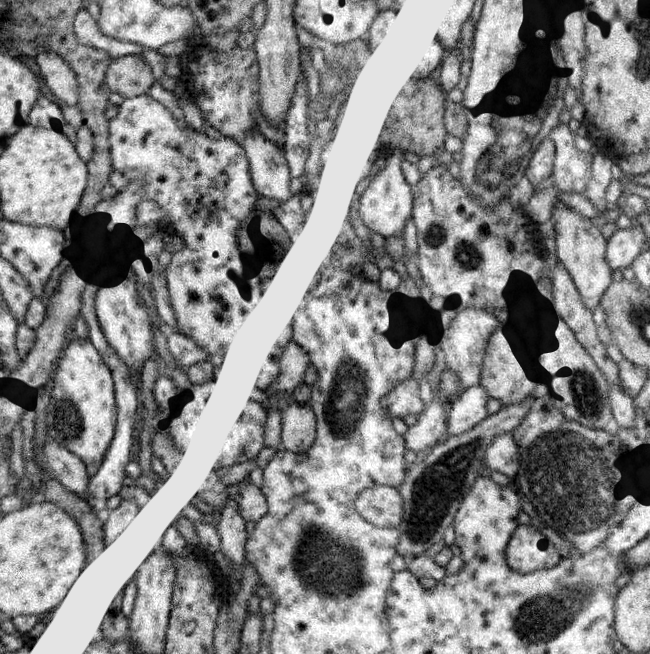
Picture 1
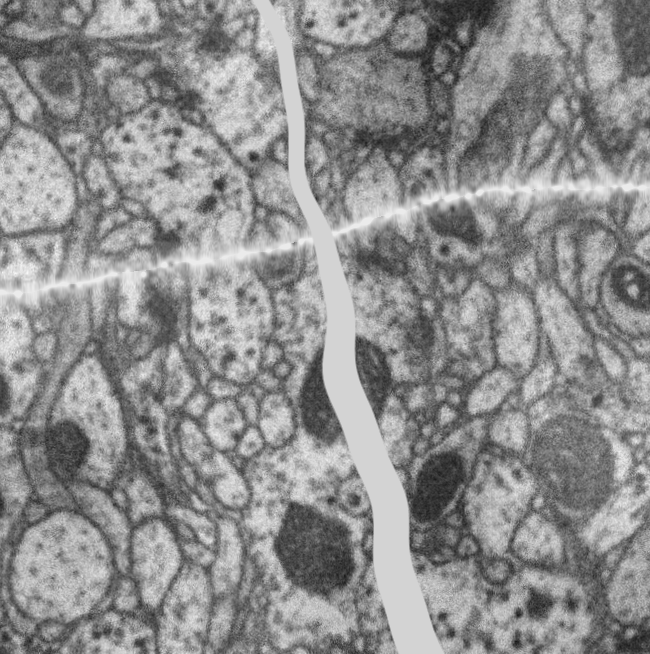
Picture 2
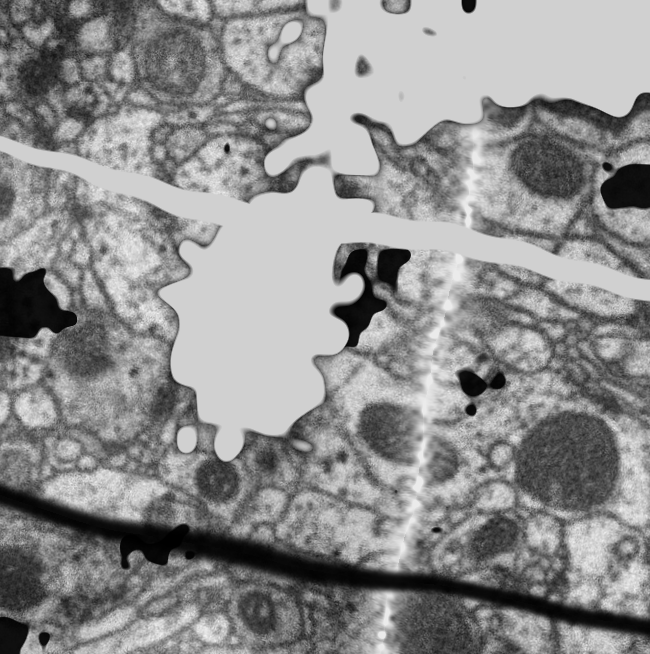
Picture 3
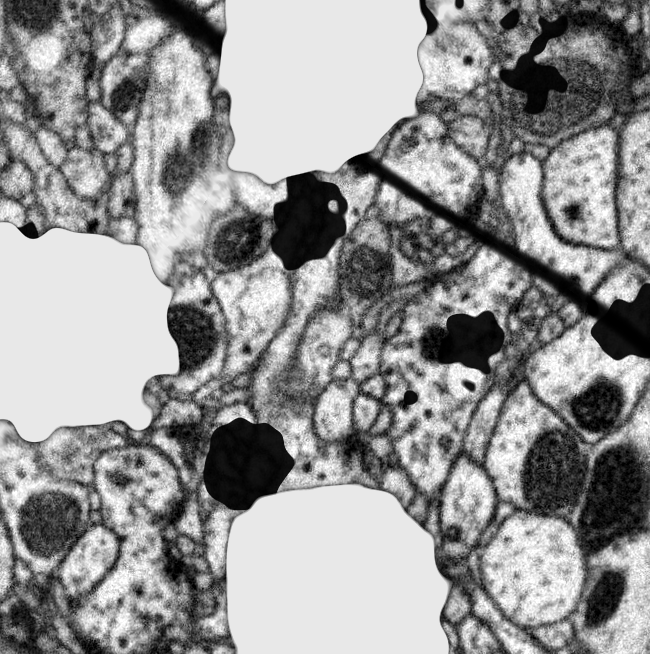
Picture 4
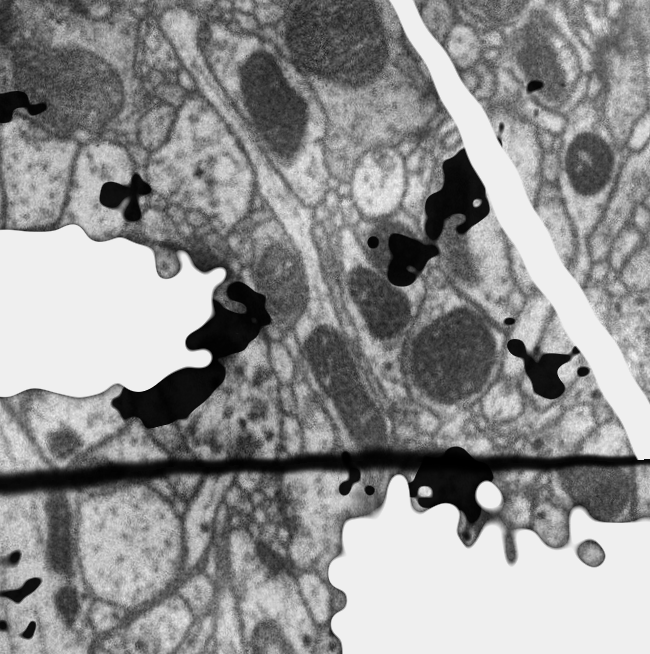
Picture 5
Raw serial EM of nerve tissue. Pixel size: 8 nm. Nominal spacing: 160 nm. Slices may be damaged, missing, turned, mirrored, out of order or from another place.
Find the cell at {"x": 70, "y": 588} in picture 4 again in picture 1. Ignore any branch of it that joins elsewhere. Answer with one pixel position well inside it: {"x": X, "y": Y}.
{"x": 527, "y": 550}

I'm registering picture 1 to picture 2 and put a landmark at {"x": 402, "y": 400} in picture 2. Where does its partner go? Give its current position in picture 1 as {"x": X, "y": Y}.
{"x": 388, "y": 409}

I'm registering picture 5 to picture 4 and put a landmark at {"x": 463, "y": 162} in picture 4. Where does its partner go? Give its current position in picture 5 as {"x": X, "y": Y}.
{"x": 162, "y": 147}

